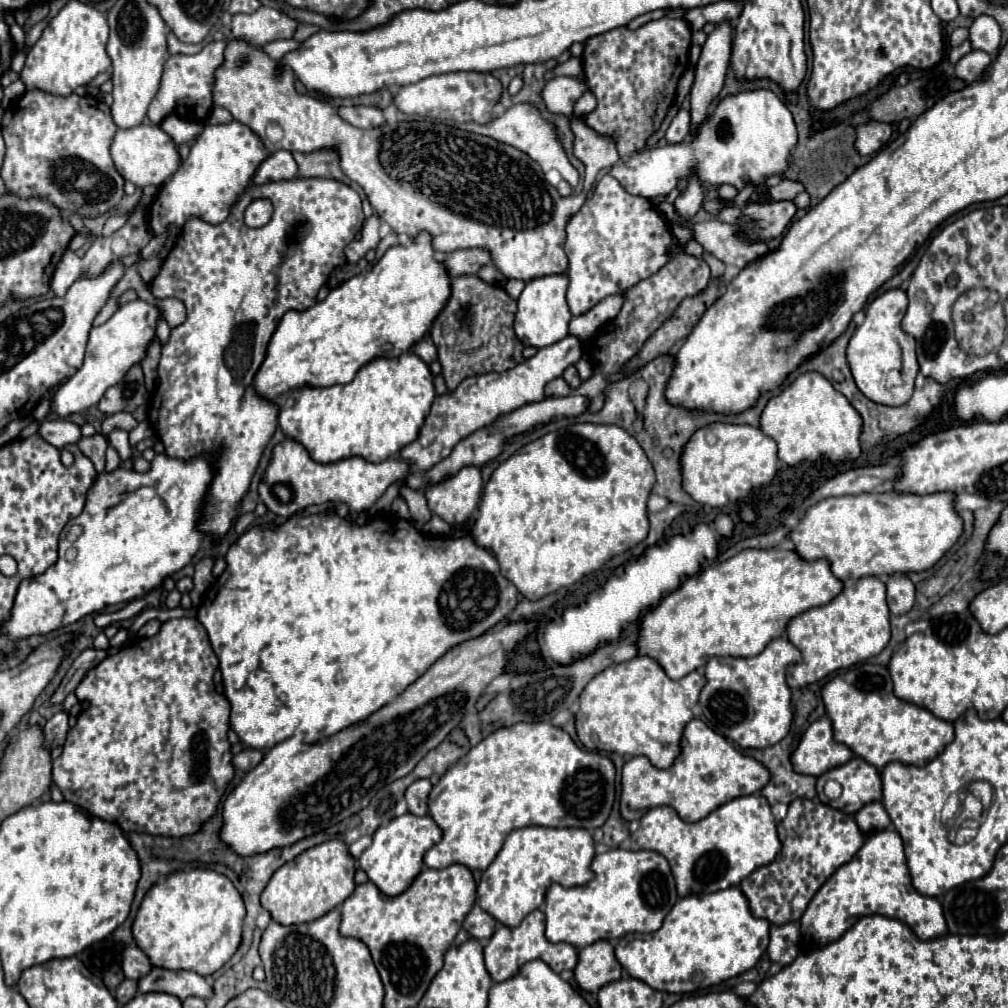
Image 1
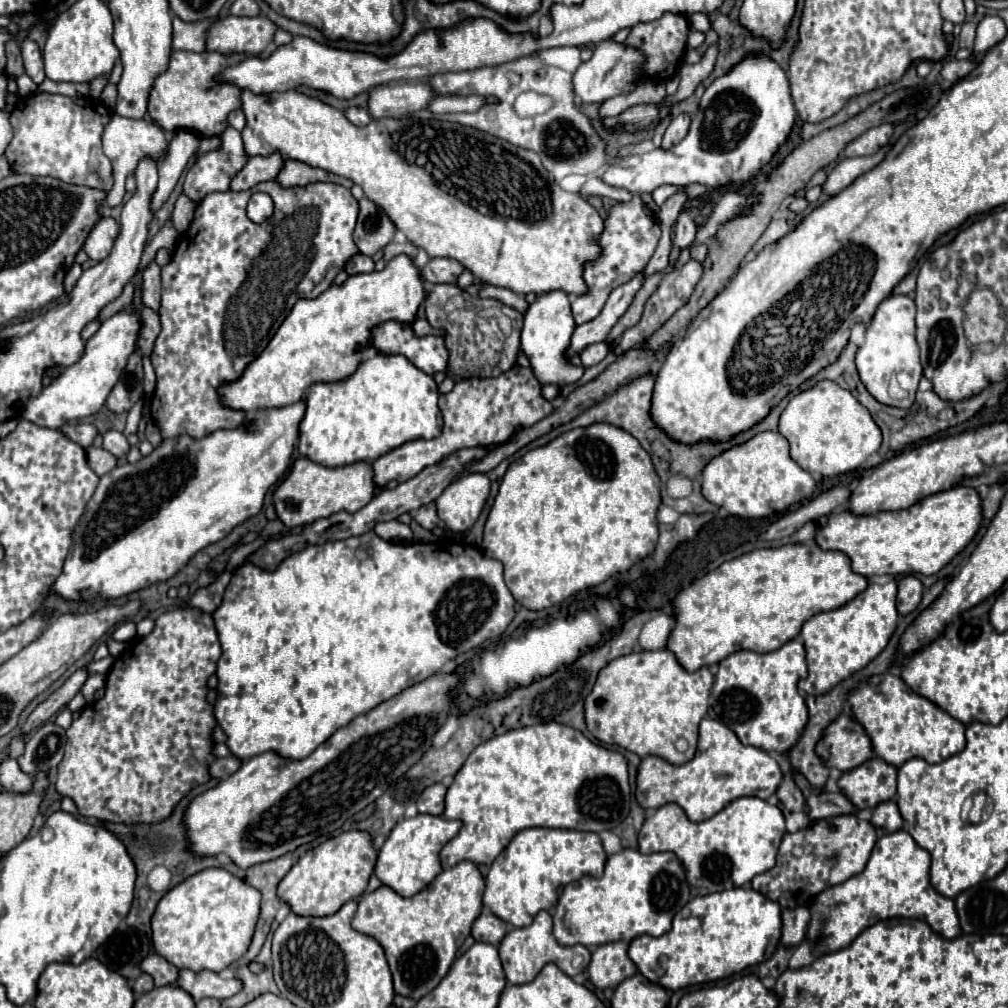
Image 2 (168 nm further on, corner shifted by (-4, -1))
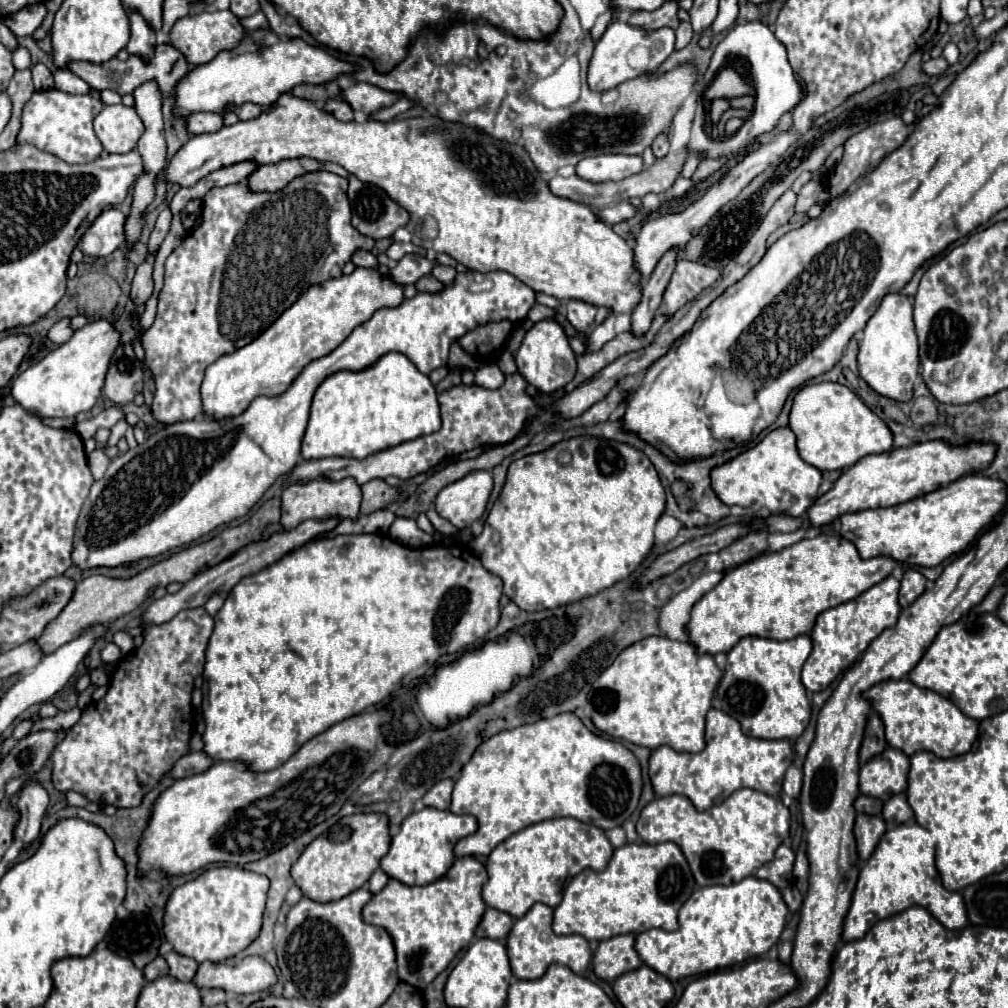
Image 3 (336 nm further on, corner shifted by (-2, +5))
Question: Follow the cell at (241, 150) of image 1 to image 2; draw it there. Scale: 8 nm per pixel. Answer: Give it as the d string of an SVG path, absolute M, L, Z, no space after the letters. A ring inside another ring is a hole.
M226 127L226 131L220 135L220 147L214 149L214 151L206 151L204 155L198 155L196 163L188 169L182 193L188 199L192 199L194 203L200 203L208 193L230 191L230 179L248 163L248 159L250 157L244 151L244 143L242 143L240 133L232 127Z

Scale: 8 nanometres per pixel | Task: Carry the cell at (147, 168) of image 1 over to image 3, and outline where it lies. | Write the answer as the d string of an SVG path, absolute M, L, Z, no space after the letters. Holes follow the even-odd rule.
M122 103L104 105L104 109L94 117L94 131L104 151L128 153L136 147L136 141L144 133L144 123L134 107L126 107Z

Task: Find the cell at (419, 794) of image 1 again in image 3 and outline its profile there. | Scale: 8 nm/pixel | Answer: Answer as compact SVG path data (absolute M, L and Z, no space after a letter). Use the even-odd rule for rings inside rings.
M452 779L438 781L438 783L422 797L424 805L436 807L436 809L448 809L448 807L450 807L450 801L452 801L452 787L454 787L454 781L452 781Z

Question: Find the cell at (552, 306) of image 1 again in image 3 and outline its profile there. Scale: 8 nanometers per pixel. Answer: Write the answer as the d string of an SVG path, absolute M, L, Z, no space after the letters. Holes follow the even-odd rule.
M540 321L536 323L524 337L518 353L516 353L518 373L524 377L526 383L534 385L542 393L552 393L556 389L566 387L576 373L576 355L568 345L564 329L556 321Z

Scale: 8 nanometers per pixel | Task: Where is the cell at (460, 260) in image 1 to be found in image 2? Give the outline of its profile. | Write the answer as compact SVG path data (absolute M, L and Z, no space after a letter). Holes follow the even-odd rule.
M432 259L420 269L420 275L430 283L456 283L462 271L464 267L456 259Z

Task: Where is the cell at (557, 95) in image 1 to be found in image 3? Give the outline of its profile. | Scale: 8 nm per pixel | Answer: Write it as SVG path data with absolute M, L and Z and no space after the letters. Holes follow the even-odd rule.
M614 21L606 33L596 43L590 69L588 69L588 85L594 91L606 91L612 89L628 79L634 79L646 71L656 71L668 55L674 51L674 31L664 29L640 29L628 23Z

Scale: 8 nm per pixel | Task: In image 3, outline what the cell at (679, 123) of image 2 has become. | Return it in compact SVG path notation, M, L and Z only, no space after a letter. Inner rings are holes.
M660 135L660 137L654 139L654 143L652 143L652 151L654 151L654 157L656 157L656 159L664 157L664 155L668 153L668 149L670 149L670 141L668 141L666 135Z

